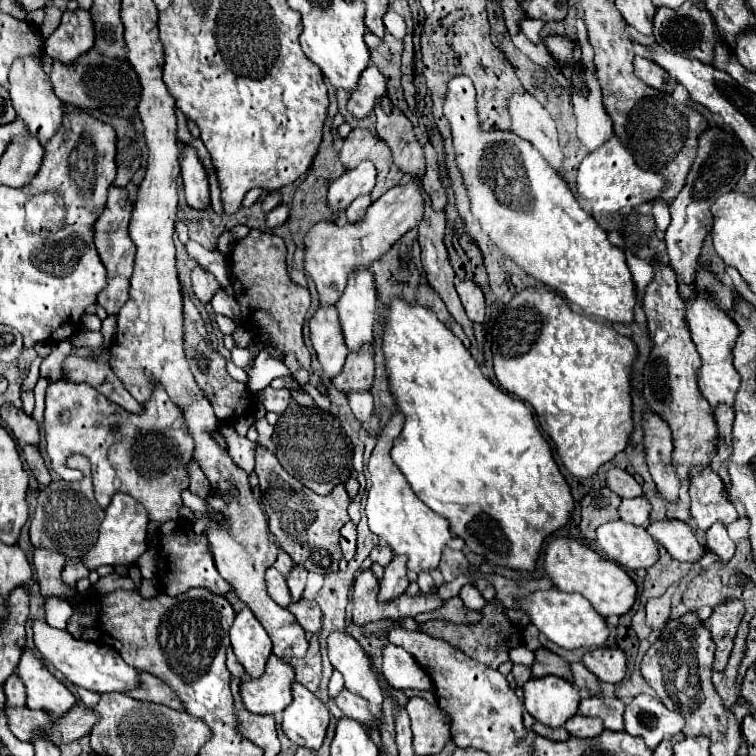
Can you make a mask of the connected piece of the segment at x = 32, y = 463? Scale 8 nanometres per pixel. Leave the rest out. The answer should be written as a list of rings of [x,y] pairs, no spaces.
[[[24,446],[22,448],[22,454],[24,454],[24,460],[28,464],[28,468],[32,470],[32,474],[36,476],[36,480],[40,484],[50,484],[50,472],[48,468],[44,466],[44,460],[38,452],[38,446]]]

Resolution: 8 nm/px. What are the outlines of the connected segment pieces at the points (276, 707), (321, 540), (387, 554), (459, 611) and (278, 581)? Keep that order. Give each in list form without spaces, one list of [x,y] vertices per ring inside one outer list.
[[[272,654],[260,678],[244,678],[240,682],[244,708],[252,714],[280,714],[292,702],[292,680],[292,668]]]
[[[258,446],[256,450],[256,474],[260,478],[262,490],[262,508],[268,516],[268,528],[276,536],[278,544],[284,552],[292,556],[292,560],[306,568],[308,572],[328,574],[338,570],[338,562],[342,558],[340,550],[340,528],[350,520],[348,518],[348,494],[344,484],[338,484],[328,496],[318,496],[308,490],[300,480],[292,478],[278,462],[276,454],[268,448]]]
[[[384,544],[384,546],[376,546],[372,552],[370,552],[370,560],[372,562],[378,562],[380,566],[386,566],[390,560],[392,560],[392,550]]]
[[[459,596],[444,601],[444,604],[432,612],[422,613],[416,616],[418,623],[429,620],[443,619],[454,624],[470,624],[480,621],[482,614],[478,611],[465,610],[464,604]]]
[[[268,568],[266,570],[266,588],[268,588],[270,598],[274,602],[278,602],[280,606],[288,606],[292,602],[290,590],[286,586],[286,580],[284,580],[284,576],[276,568]]]

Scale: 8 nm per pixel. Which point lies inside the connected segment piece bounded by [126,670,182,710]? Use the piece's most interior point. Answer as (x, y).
(151, 689)

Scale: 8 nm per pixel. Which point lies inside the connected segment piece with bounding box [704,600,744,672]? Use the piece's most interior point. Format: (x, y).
(722, 625)

